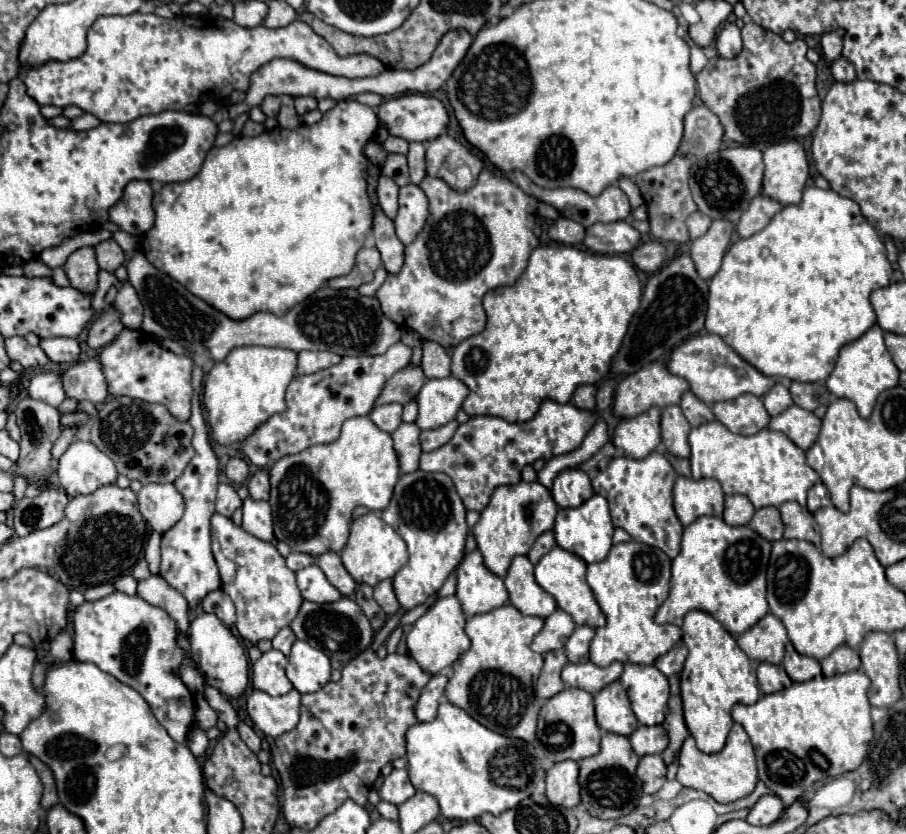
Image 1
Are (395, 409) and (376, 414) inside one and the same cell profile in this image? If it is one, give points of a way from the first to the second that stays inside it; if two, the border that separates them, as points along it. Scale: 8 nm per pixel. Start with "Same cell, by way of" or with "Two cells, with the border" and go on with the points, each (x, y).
Same cell, by way of (386, 410)

